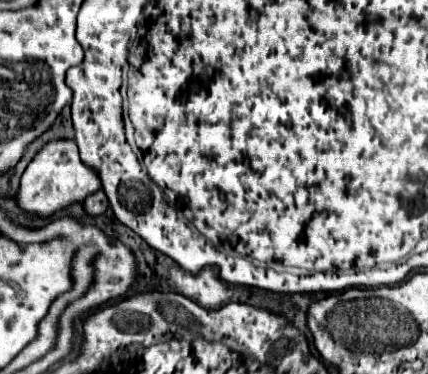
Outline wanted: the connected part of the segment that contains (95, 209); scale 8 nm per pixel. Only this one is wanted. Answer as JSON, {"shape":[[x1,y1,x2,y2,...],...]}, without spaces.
{"shape":[[102,189,96,191,94,195,90,195,90,197,84,201,84,211,86,211,90,217,104,213,106,207,108,207,108,199,106,199,106,195,104,195]]}

